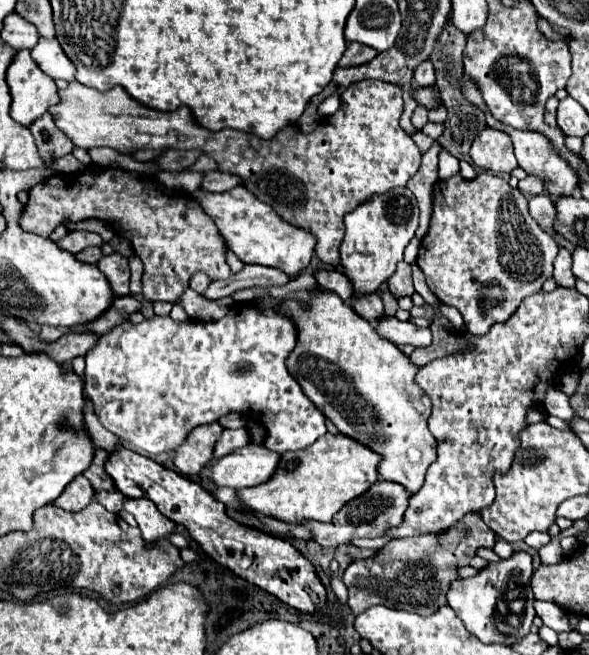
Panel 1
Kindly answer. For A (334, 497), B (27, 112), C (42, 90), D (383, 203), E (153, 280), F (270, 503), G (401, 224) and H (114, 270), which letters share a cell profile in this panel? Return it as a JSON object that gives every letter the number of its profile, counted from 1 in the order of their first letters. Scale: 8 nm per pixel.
{"A":1,"B":2,"C":2,"D":3,"E":4,"F":1,"G":3,"H":5}

